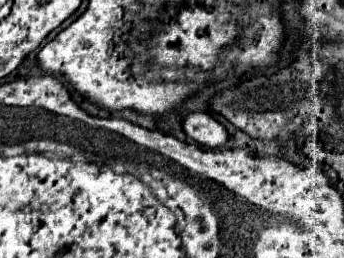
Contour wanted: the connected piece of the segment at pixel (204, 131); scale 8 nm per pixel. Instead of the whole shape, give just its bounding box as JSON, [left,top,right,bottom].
[182,111,228,149]

